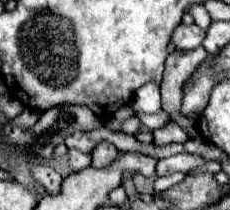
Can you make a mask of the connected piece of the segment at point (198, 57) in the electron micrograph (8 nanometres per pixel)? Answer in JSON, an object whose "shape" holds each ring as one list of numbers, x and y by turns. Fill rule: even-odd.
{"shape":[[202,45,192,51,176,49,166,59,166,69,164,69,164,79,162,79,161,107,169,114,170,120,178,123,190,138,195,138,198,132,194,127,194,121,180,113,182,87,184,77,188,77,188,73,192,73,192,69,200,65,200,61,204,61,206,57,208,53]]}

